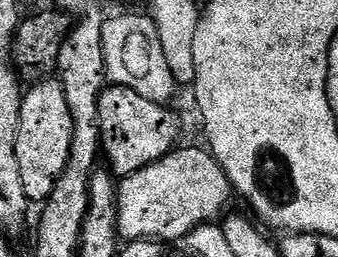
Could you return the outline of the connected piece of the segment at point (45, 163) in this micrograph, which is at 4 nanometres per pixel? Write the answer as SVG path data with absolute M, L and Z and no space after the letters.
M43 78L31 87L34 88L31 91L29 88L22 97L16 137L16 165L20 165L20 178L27 200L41 205L52 189L56 189L56 181L60 181L60 173L64 173L64 165L68 165L68 153L72 149L72 113L57 78Z

